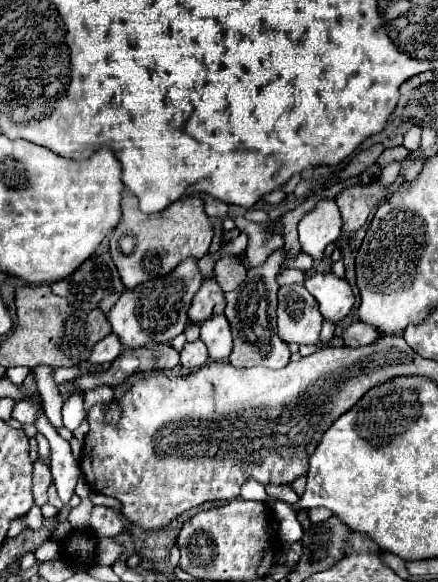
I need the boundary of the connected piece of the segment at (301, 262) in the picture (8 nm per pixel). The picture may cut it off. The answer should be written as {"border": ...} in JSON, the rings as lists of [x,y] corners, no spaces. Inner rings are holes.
{"border":[[[300,253],[296,259],[286,259],[282,263],[285,268],[300,269],[300,271],[310,271],[312,269],[312,257],[306,255],[306,253]]]}

